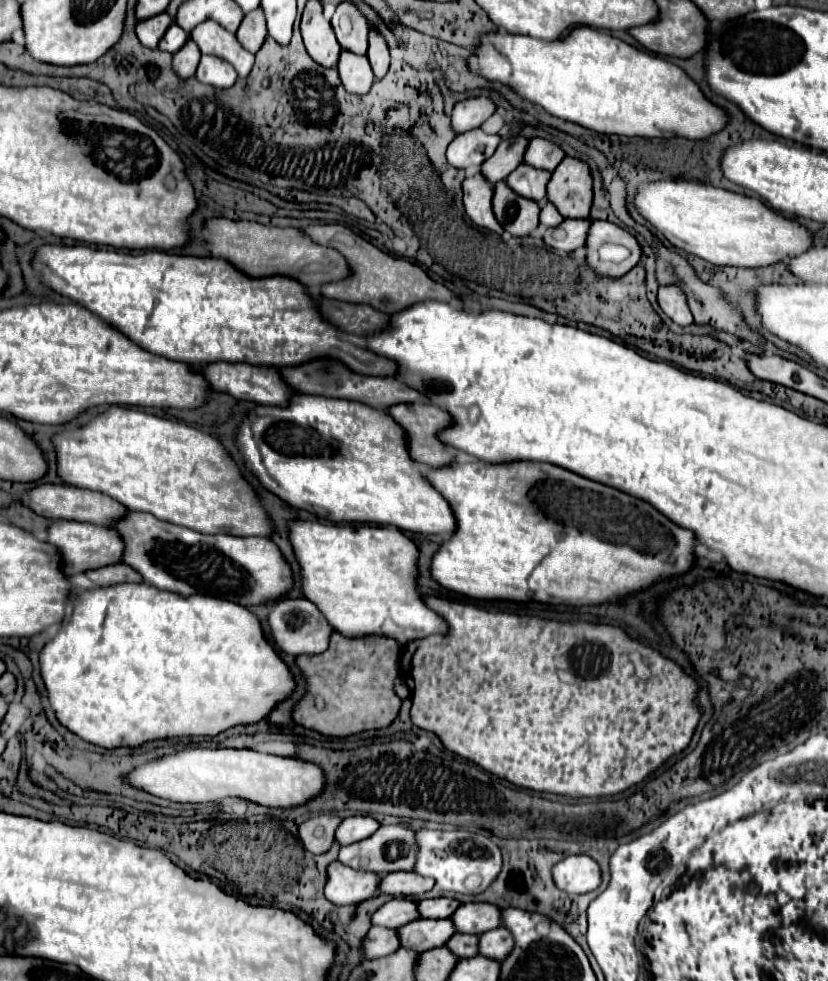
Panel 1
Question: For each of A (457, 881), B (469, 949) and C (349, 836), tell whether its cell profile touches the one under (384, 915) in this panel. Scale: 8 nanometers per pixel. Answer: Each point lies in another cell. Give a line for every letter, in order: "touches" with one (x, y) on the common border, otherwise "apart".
A: apart
B: apart
C: apart

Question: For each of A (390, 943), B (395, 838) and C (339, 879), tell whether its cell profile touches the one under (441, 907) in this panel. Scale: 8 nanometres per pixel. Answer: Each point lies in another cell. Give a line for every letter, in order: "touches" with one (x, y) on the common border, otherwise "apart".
A: apart
B: apart
C: apart

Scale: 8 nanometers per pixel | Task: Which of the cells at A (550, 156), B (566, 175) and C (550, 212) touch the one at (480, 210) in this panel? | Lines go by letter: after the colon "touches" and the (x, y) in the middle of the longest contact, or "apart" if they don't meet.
A: apart
B: apart
C: apart

